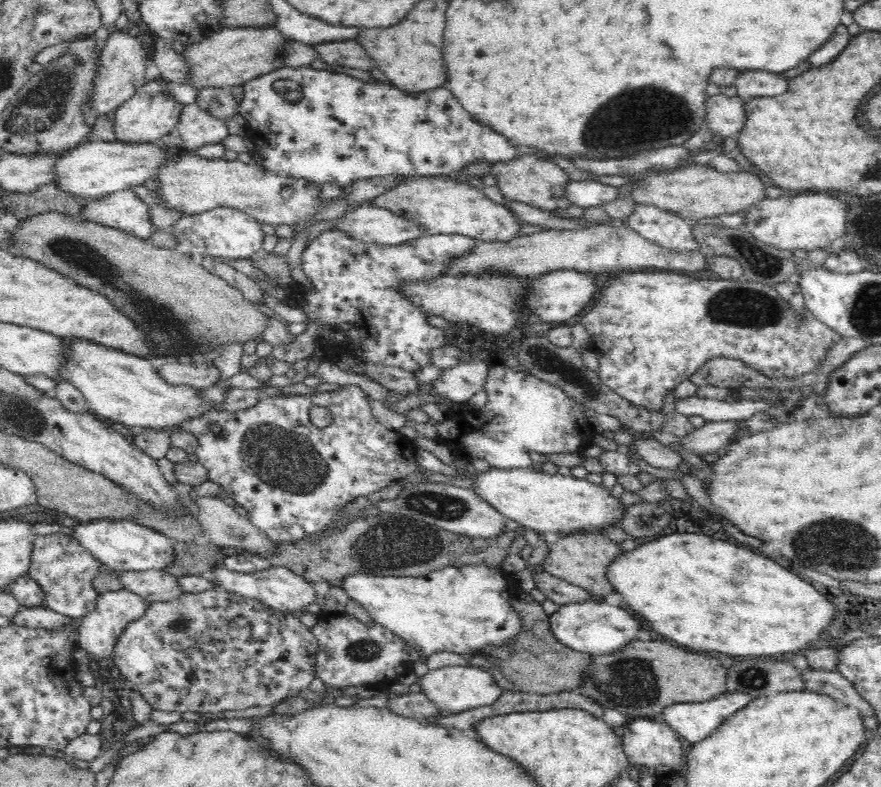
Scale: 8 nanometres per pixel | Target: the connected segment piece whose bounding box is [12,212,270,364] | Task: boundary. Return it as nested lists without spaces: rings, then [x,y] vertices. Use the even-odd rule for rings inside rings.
[[[56,212],[34,216],[30,218],[28,222],[24,222],[22,226],[17,226],[16,247],[18,247],[18,251],[12,251],[12,253],[35,259],[38,262],[43,262],[49,269],[53,269],[66,279],[74,281],[80,287],[84,287],[96,294],[106,297],[106,300],[110,301],[110,305],[112,305],[114,309],[118,309],[118,312],[122,313],[122,315],[126,316],[127,319],[130,319],[130,321],[134,323],[136,329],[140,329],[140,331],[143,332],[143,338],[145,338],[145,342],[147,342],[147,346],[149,347],[149,352],[151,352],[150,358],[155,363],[181,362],[186,355],[188,355],[188,357],[192,355],[208,355],[210,352],[226,350],[227,346],[232,346],[232,344],[248,344],[250,340],[254,340],[254,342],[258,344],[264,342],[264,332],[266,332],[266,328],[268,328],[270,317],[264,314],[264,312],[260,312],[256,304],[250,302],[238,289],[230,286],[226,280],[220,278],[220,276],[210,274],[204,266],[196,266],[188,257],[179,255],[174,249],[158,248],[154,246],[150,240],[136,238],[120,230],[96,226],[88,222],[77,222],[73,217]]]

